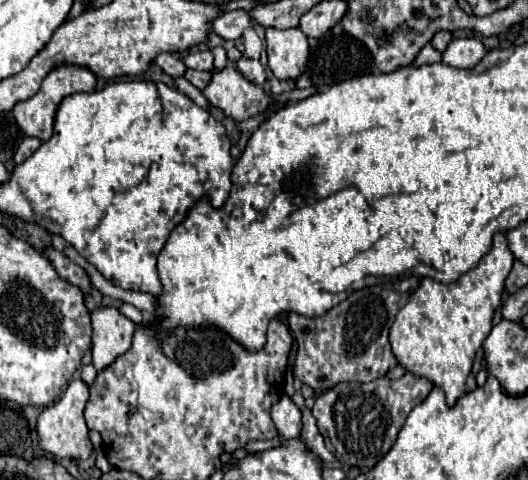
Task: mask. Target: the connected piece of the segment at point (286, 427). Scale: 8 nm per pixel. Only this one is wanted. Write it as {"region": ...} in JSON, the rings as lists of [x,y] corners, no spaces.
{"region":[[[282,395],[280,401],[276,405],[272,405],[270,413],[272,413],[272,421],[274,421],[280,437],[292,439],[292,437],[300,435],[302,415],[300,415],[300,409],[292,403],[292,399],[288,395]]]}

